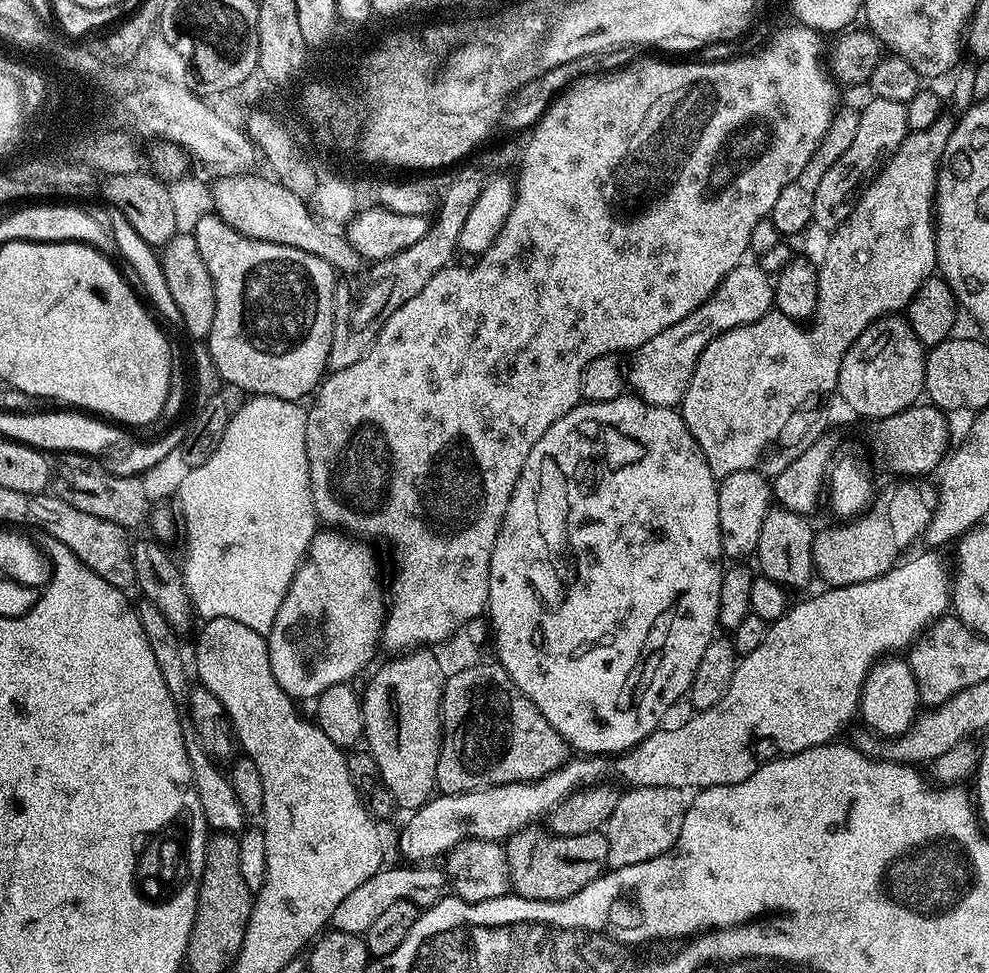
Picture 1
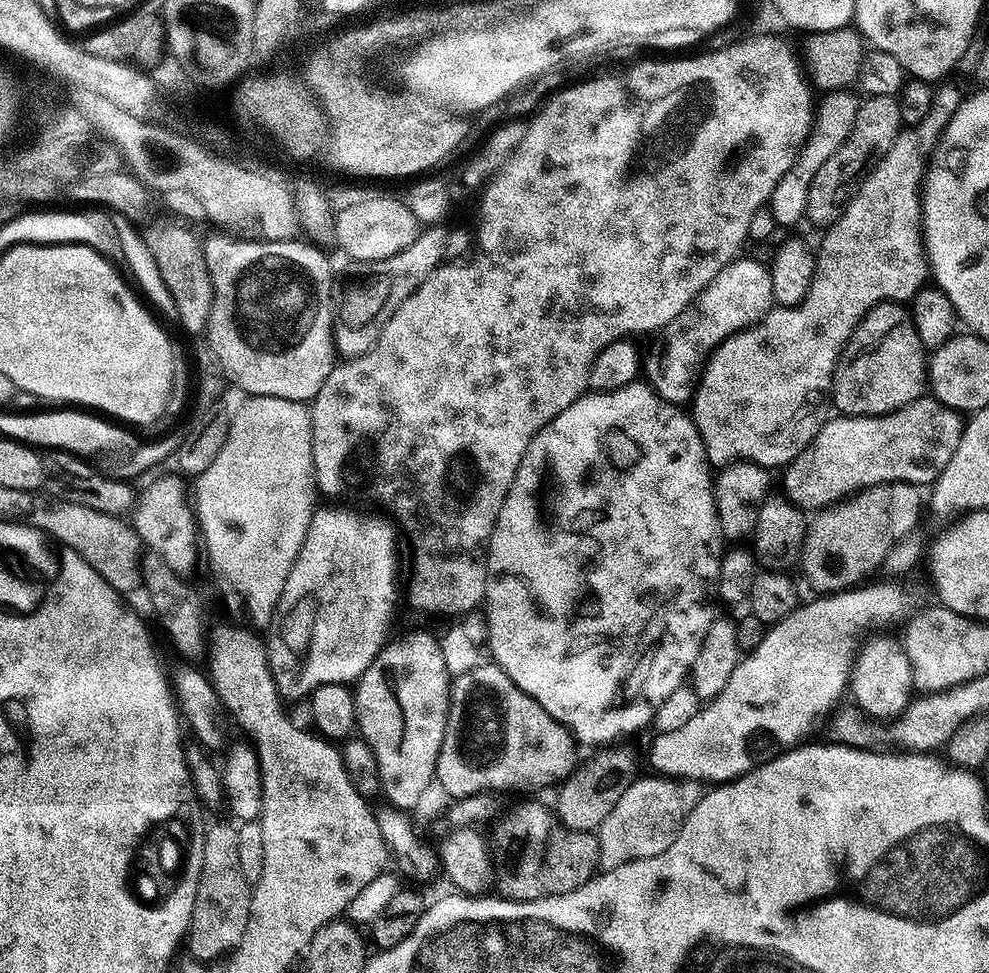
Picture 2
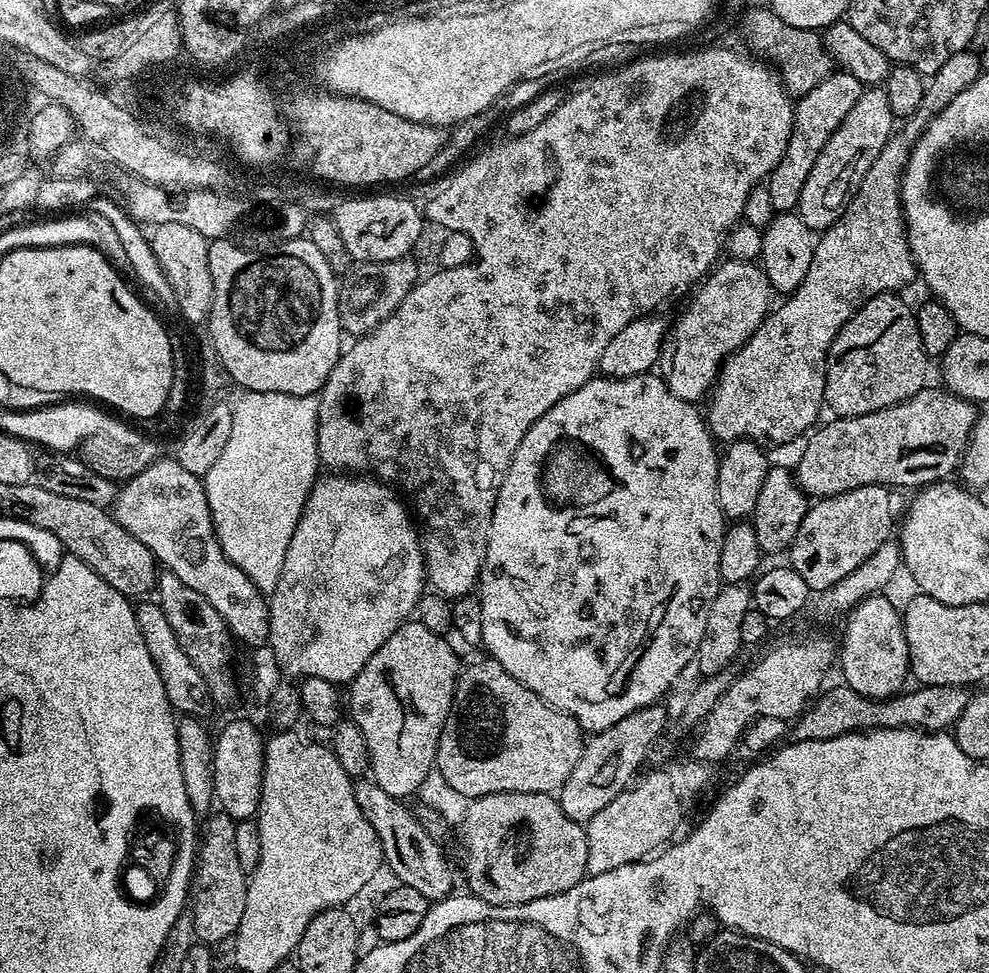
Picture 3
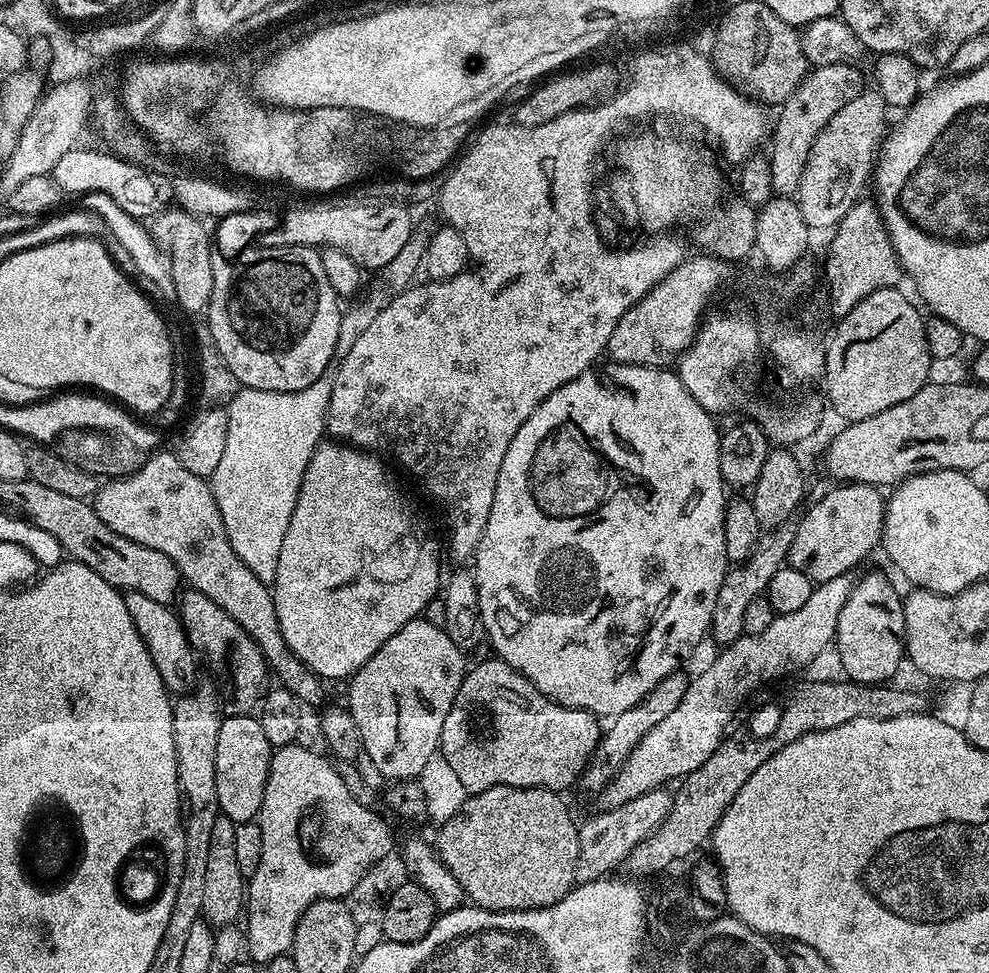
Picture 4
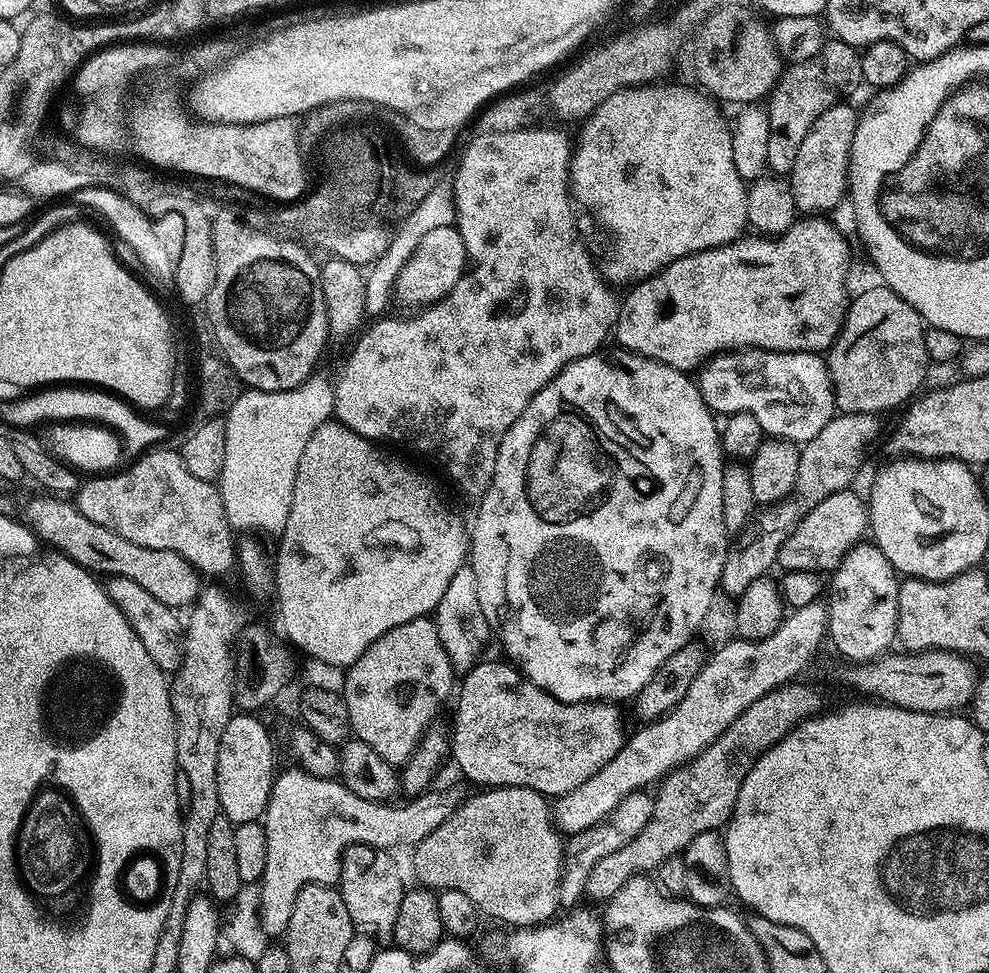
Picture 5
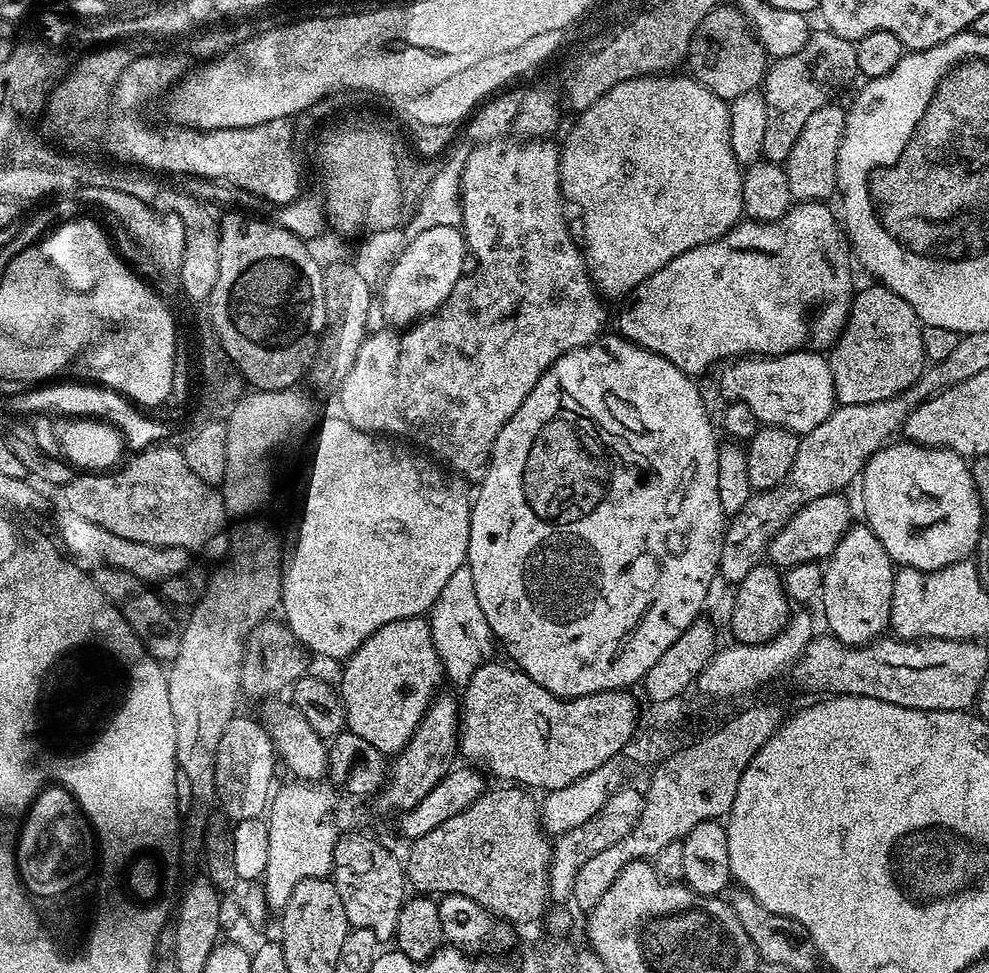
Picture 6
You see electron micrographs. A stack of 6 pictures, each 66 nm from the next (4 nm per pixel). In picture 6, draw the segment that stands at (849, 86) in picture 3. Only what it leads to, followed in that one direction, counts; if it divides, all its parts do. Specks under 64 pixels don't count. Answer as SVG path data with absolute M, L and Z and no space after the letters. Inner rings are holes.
M827 30L813 31L806 46L802 46L802 50L798 50L796 54L773 59L762 85L766 102L766 134L762 137L763 159L783 165L798 134L802 134L802 126L806 126L810 119L810 114L833 103L835 96L832 95L859 76L855 43Z

